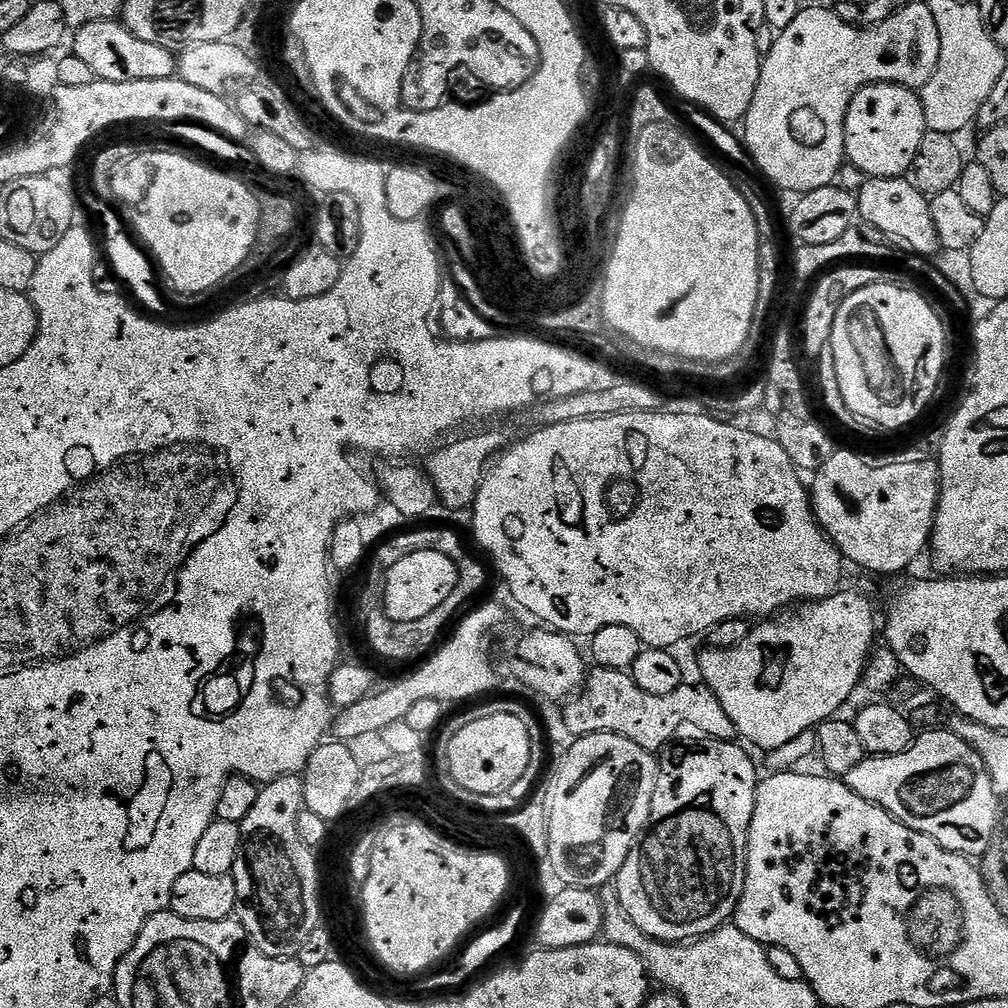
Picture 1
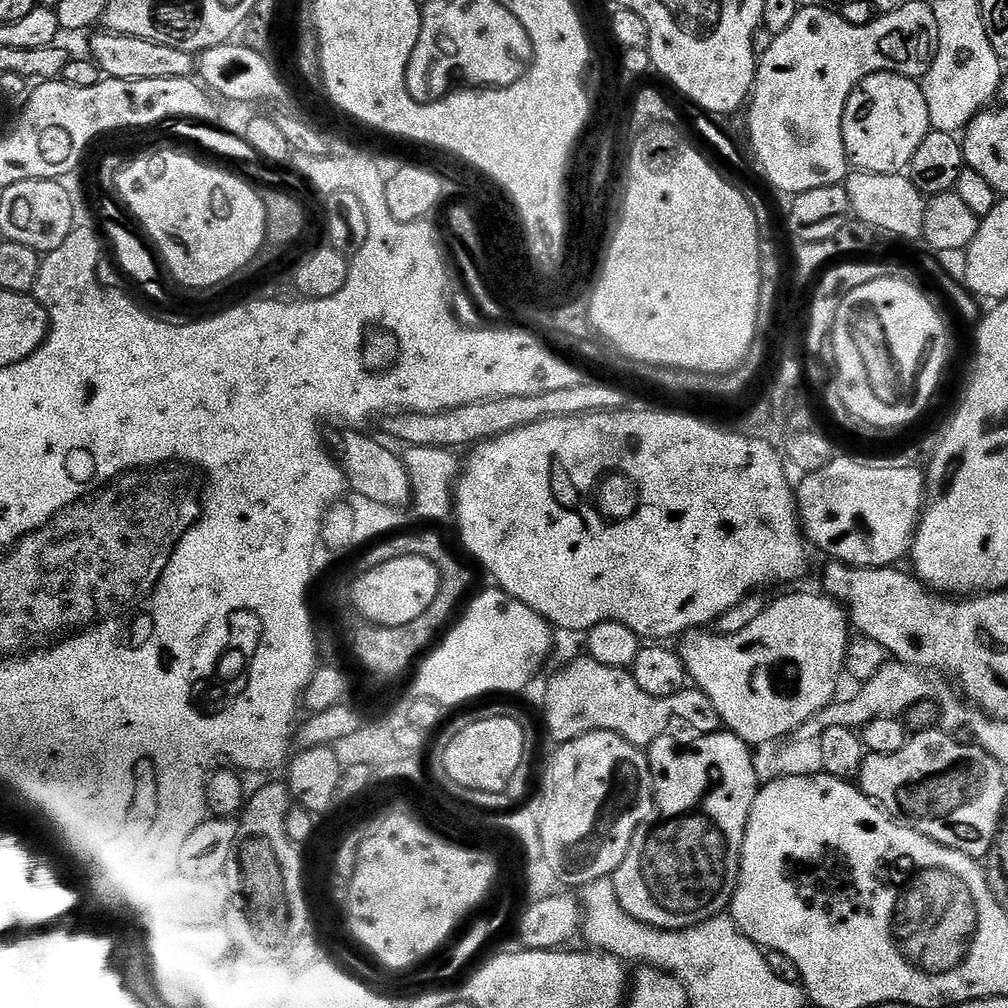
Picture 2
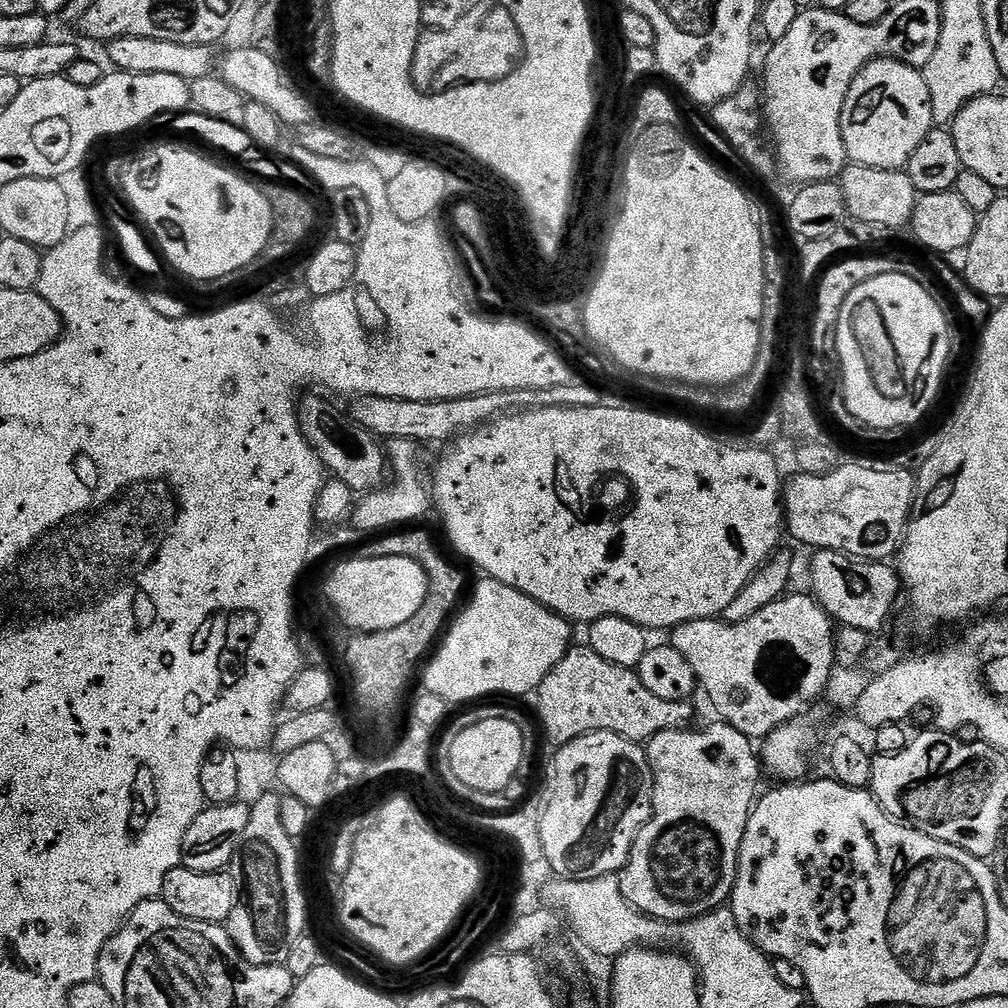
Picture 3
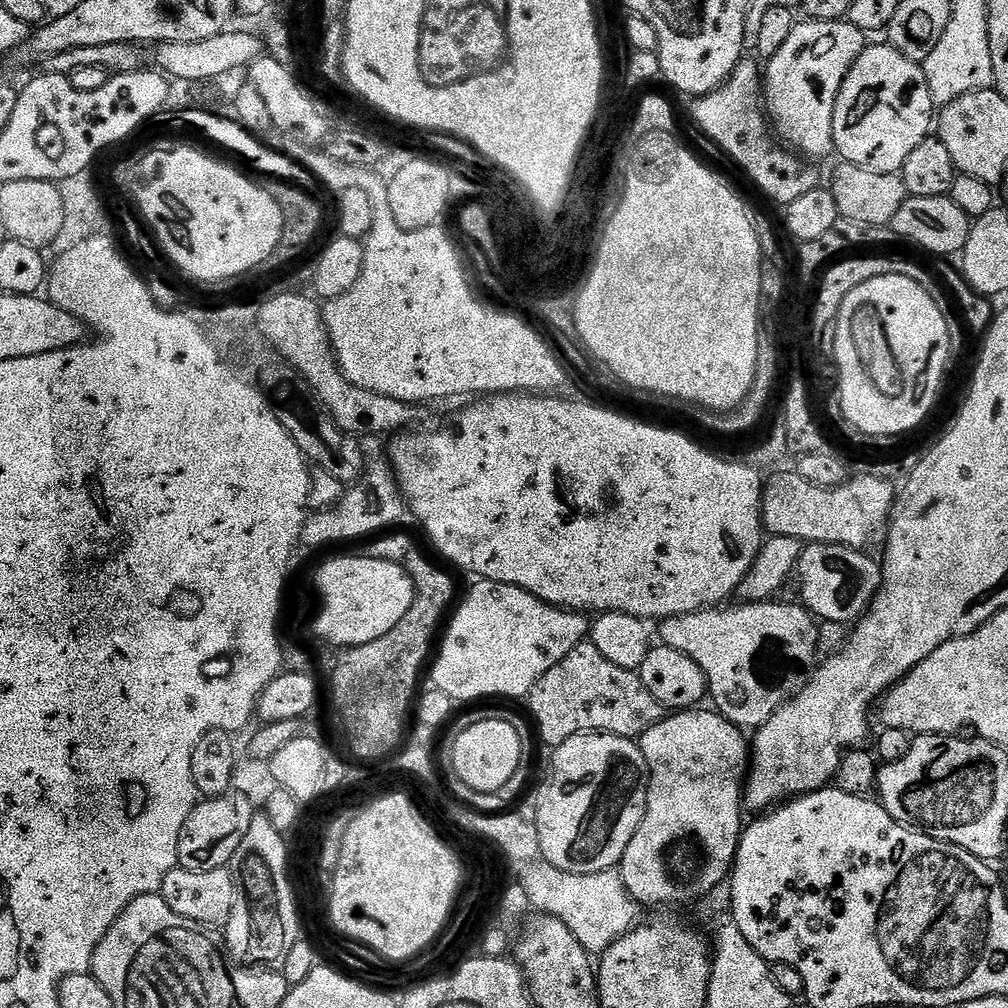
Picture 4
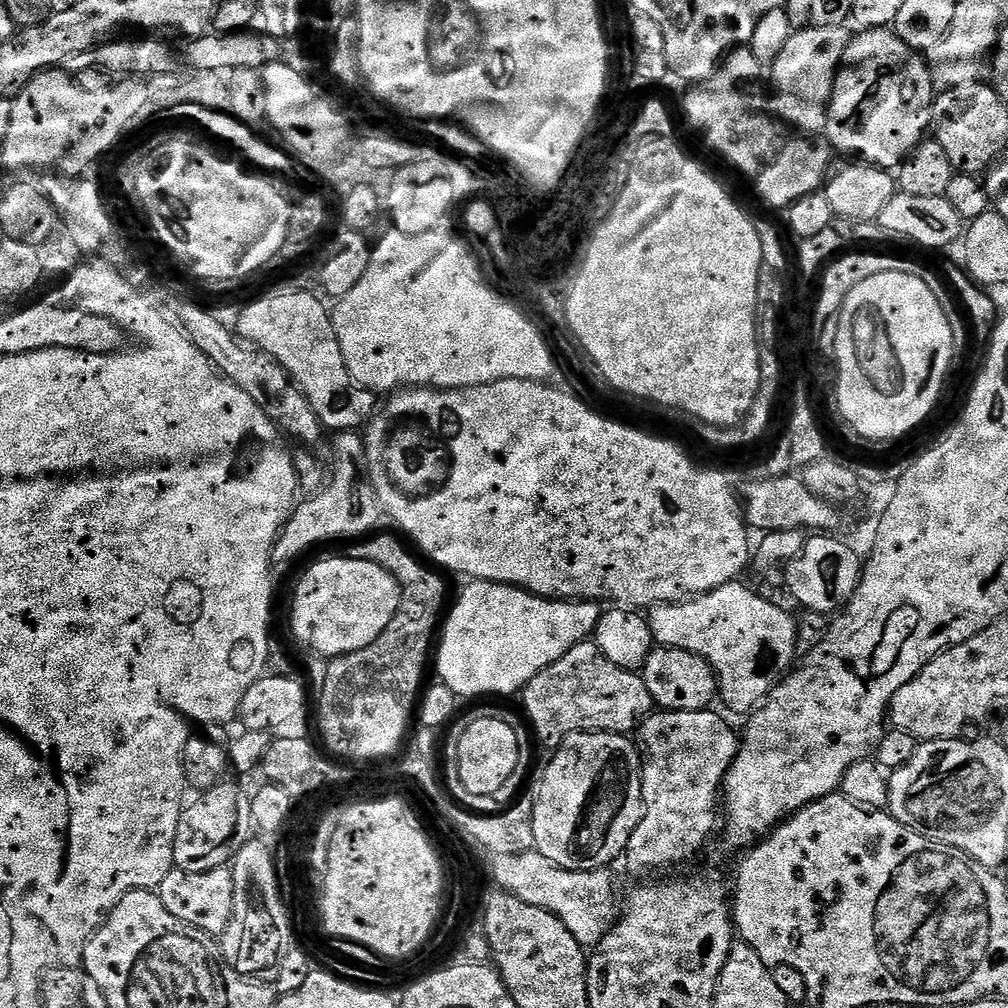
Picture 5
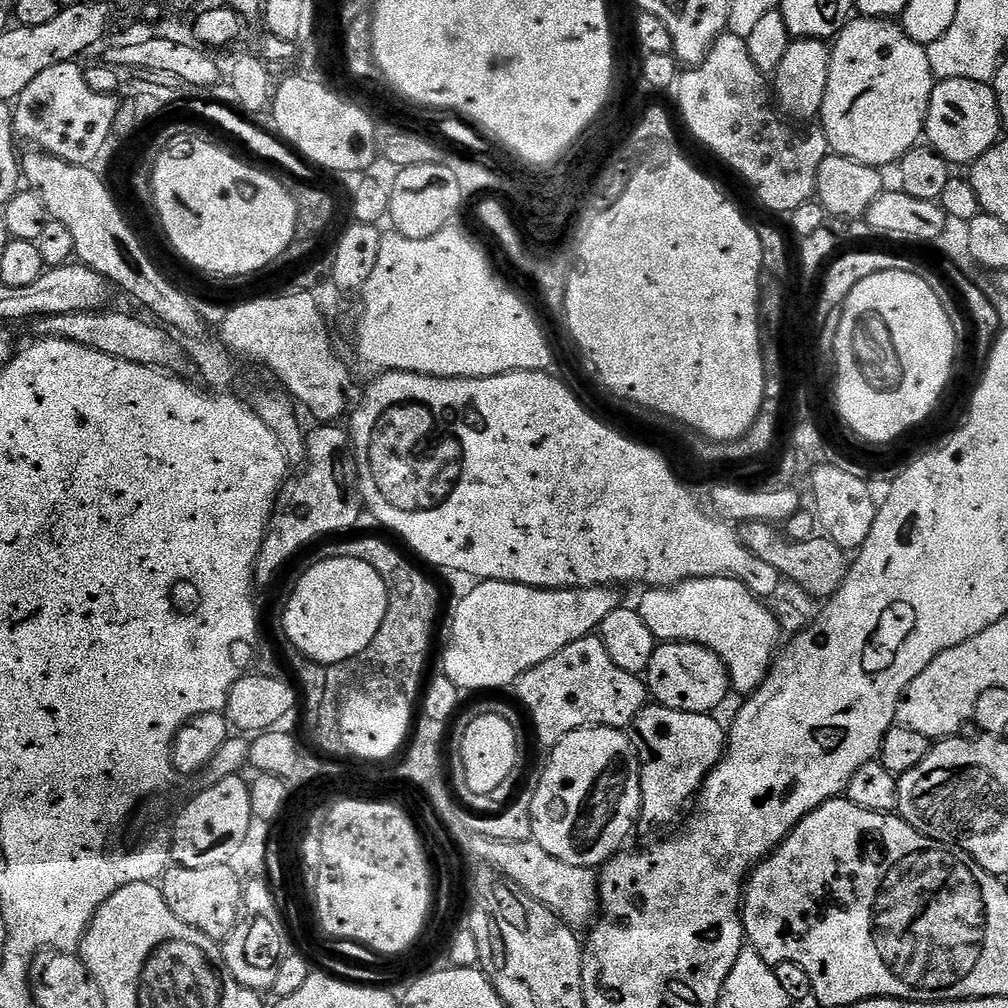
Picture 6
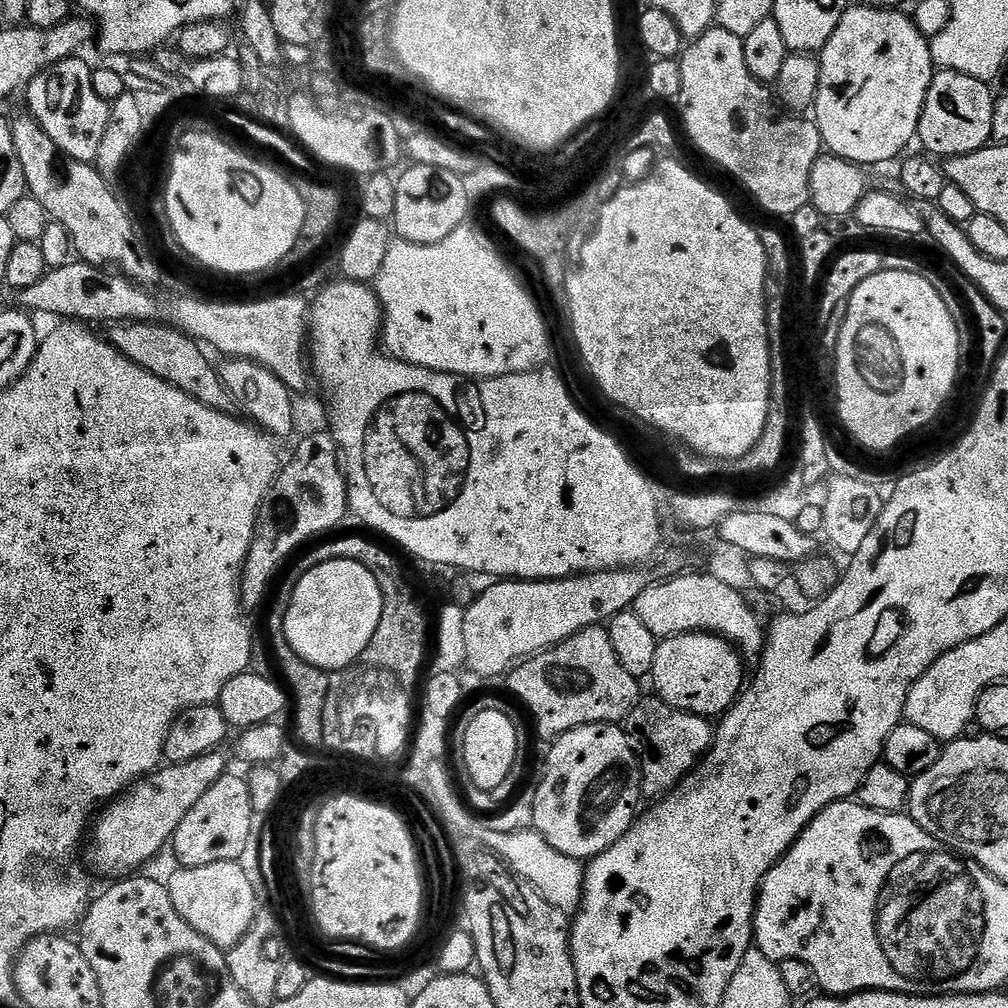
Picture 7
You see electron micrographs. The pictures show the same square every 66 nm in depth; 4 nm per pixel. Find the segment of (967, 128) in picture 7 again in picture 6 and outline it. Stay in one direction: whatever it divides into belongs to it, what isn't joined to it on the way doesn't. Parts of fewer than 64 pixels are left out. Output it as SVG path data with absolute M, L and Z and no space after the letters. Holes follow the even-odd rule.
M950 78L933 83L928 103L928 116L924 120L927 143L953 166L970 166L986 154L1001 139L998 102L991 83L970 78Z

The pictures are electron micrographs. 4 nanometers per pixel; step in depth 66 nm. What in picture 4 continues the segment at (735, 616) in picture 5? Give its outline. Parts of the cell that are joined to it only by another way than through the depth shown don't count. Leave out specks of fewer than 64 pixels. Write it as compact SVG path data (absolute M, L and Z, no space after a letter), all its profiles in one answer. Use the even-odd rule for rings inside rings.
M739 602L733 603L733 608L729 606L713 606L704 608L701 612L691 612L690 614L682 614L681 616L671 616L669 620L659 621L660 628L659 643L666 648L673 648L682 654L686 654L690 658L694 658L694 662L698 662L698 666L703 670L704 677L708 683L707 695L712 696L715 711L724 716L732 724L736 725L741 730L755 730L764 725L764 723L777 712L783 704L787 704L805 684L808 683L809 676L812 675L817 667L818 659L816 660L816 652L820 648L819 630L817 617L813 616L803 603L795 602L796 604L776 604L777 602L765 602L762 604L742 604Z

